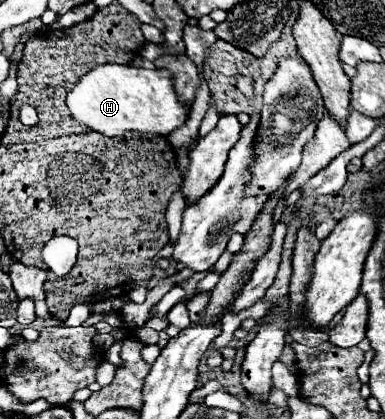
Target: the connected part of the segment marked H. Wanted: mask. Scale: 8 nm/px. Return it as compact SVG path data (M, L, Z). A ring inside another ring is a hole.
M117 63L99 65L83 75L67 95L67 107L77 123L83 123L107 137L123 137L125 131L169 135L189 117L187 105L179 101L173 77L167 69L149 71Z

